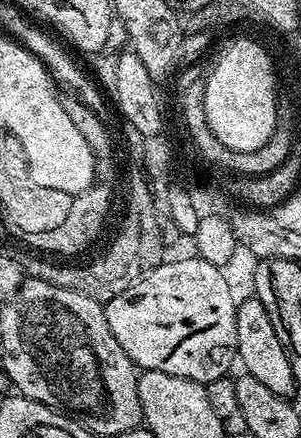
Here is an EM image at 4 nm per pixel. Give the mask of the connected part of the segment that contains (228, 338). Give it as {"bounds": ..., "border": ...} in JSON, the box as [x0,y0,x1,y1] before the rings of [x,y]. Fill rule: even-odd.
{"bounds":[104,254,238,385],"border":[[[190,254],[187,260],[174,260],[171,264],[170,261],[163,262],[160,266],[156,266],[156,270],[152,270],[147,276],[141,276],[133,286],[128,290],[124,290],[124,294],[116,294],[116,298],[112,298],[104,305],[108,330],[112,330],[112,338],[116,338],[116,342],[120,342],[124,354],[128,354],[128,358],[135,366],[147,372],[172,374],[205,385],[216,378],[227,375],[231,371],[229,368],[236,364],[238,354],[238,347],[236,346],[236,314],[238,310],[236,299],[234,300],[234,292],[230,289],[229,282],[226,281],[226,274],[223,269],[212,266],[212,262],[204,262],[197,254]]]}

